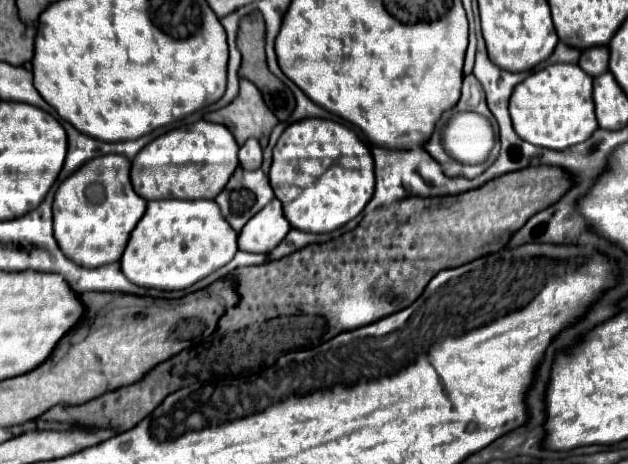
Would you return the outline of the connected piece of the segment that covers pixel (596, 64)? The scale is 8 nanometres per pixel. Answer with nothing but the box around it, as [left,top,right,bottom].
[578,47,608,77]

